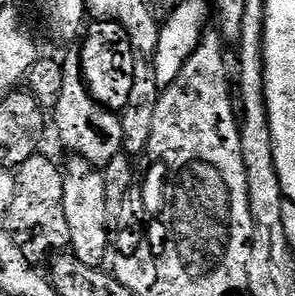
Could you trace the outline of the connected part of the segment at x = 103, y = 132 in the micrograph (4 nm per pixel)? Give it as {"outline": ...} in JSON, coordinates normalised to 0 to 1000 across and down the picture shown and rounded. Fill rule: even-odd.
{"outline":[[[247,166],[207,209],[210,304],[200,307],[190,392],[190,443],[203,453],[203,483],[254,534],[285,537],[312,568],[346,571],[373,557],[386,530],[400,530],[420,507],[420,453],[407,419],[407,389],[390,375],[366,375],[319,341],[278,247],[271,176]]]}

